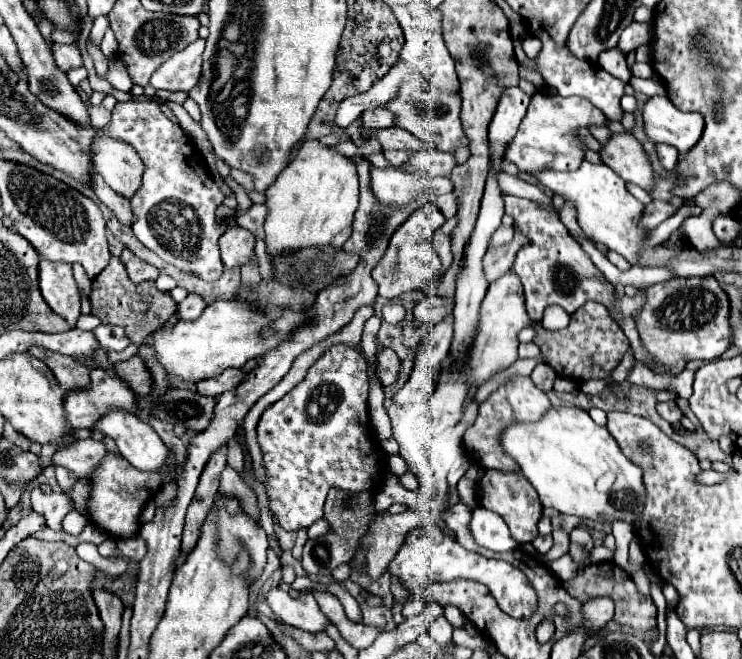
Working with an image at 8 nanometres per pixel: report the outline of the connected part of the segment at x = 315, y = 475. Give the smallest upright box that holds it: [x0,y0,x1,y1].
[257,344,383,530]

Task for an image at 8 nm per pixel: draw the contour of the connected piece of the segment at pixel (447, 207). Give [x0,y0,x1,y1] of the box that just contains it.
[436,193,458,219]

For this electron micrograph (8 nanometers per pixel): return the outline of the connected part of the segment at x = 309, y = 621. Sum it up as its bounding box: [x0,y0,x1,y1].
[265,588,327,632]

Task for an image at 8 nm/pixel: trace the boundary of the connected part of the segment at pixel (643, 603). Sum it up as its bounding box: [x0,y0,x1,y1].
[563,562,657,630]

